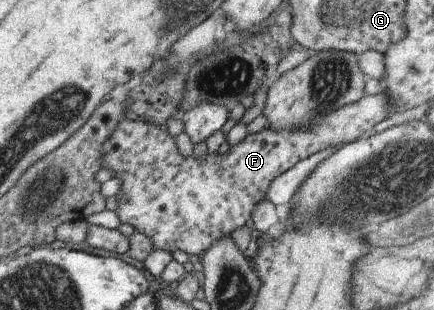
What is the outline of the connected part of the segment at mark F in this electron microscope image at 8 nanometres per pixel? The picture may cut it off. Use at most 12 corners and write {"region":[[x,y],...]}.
{"region":[[383,89],[309,129],[183,157],[125,118],[101,153],[115,213],[196,261],[276,177],[393,116]]}

